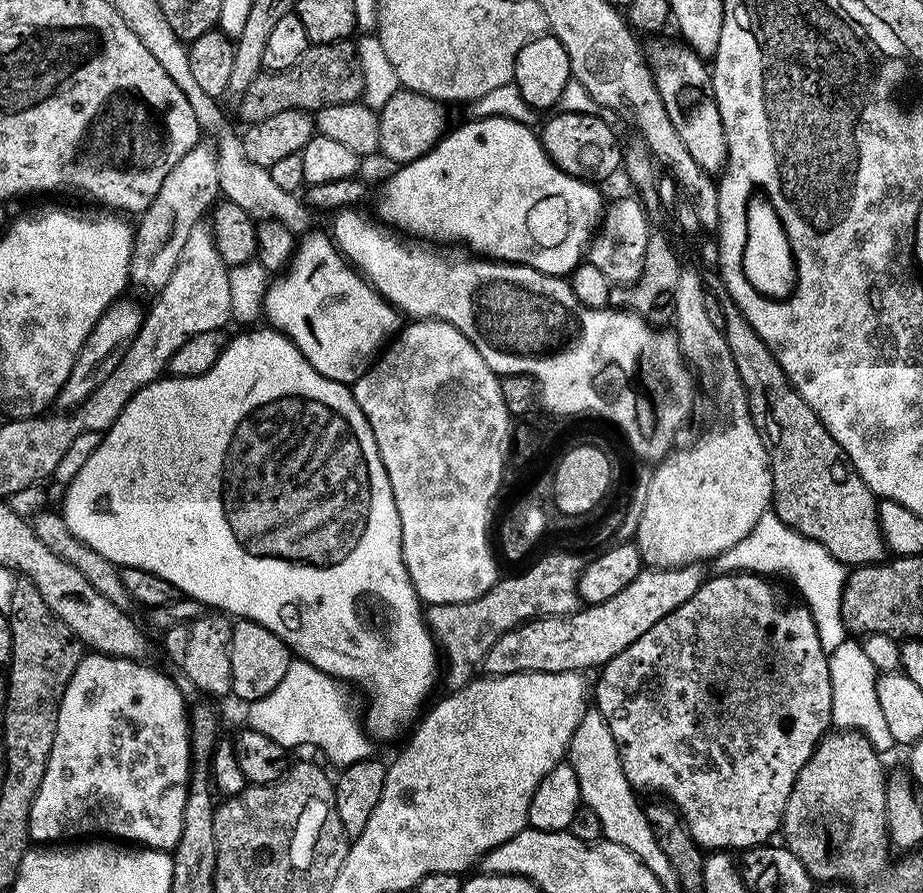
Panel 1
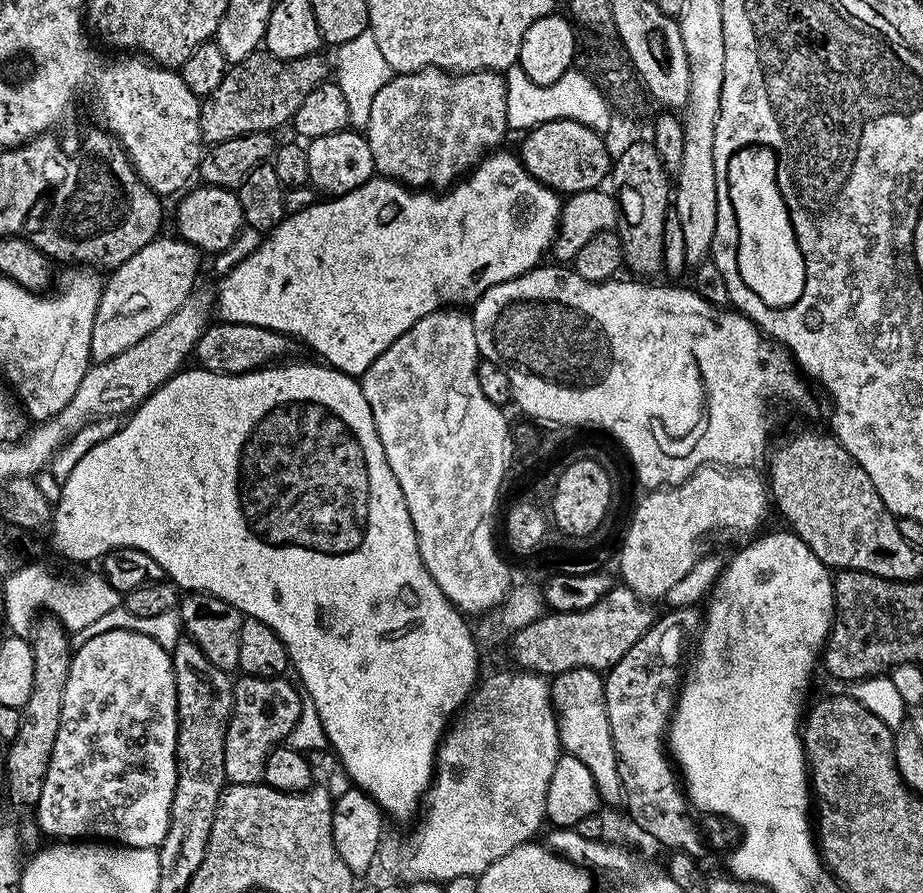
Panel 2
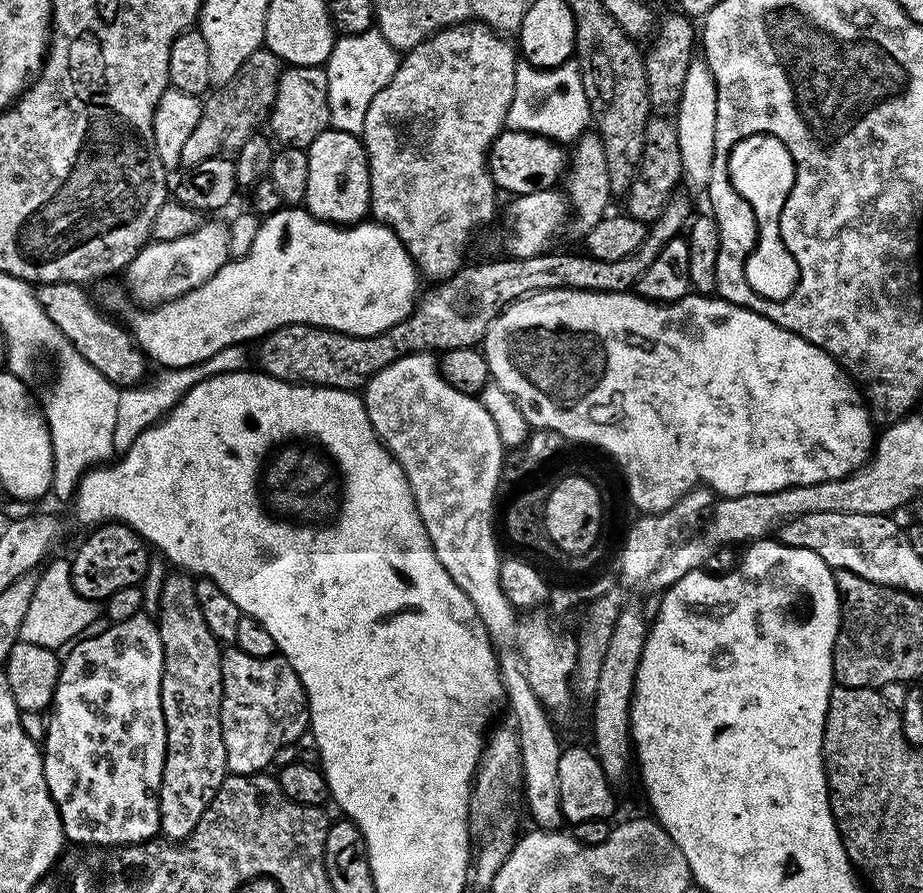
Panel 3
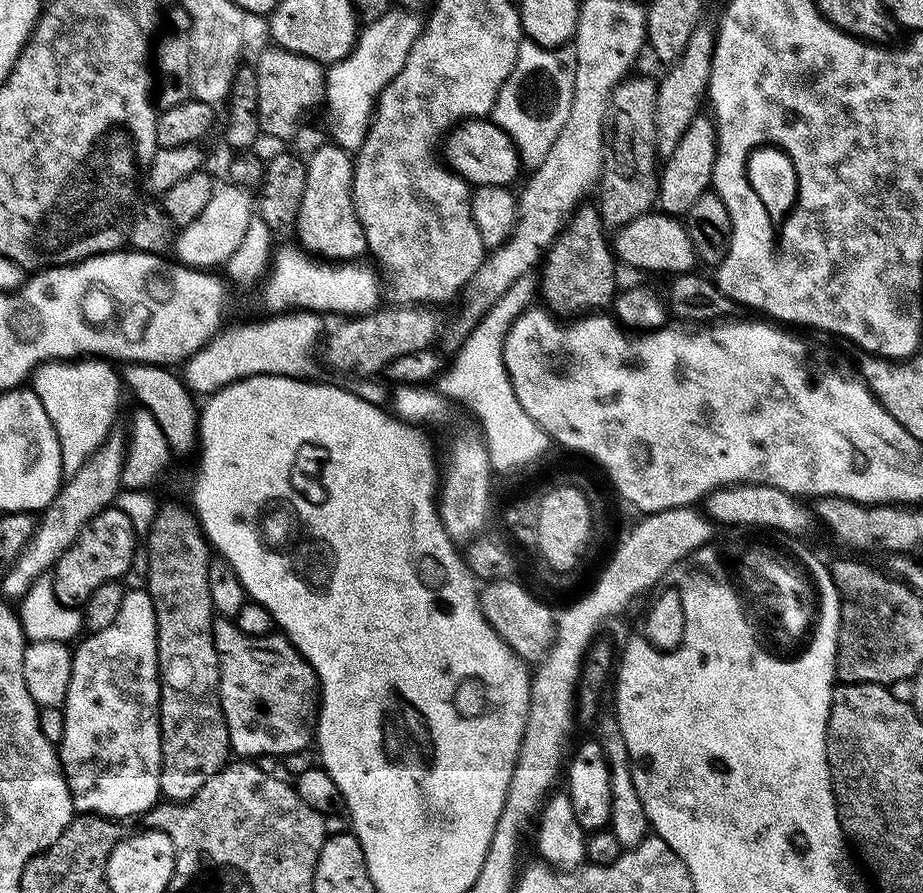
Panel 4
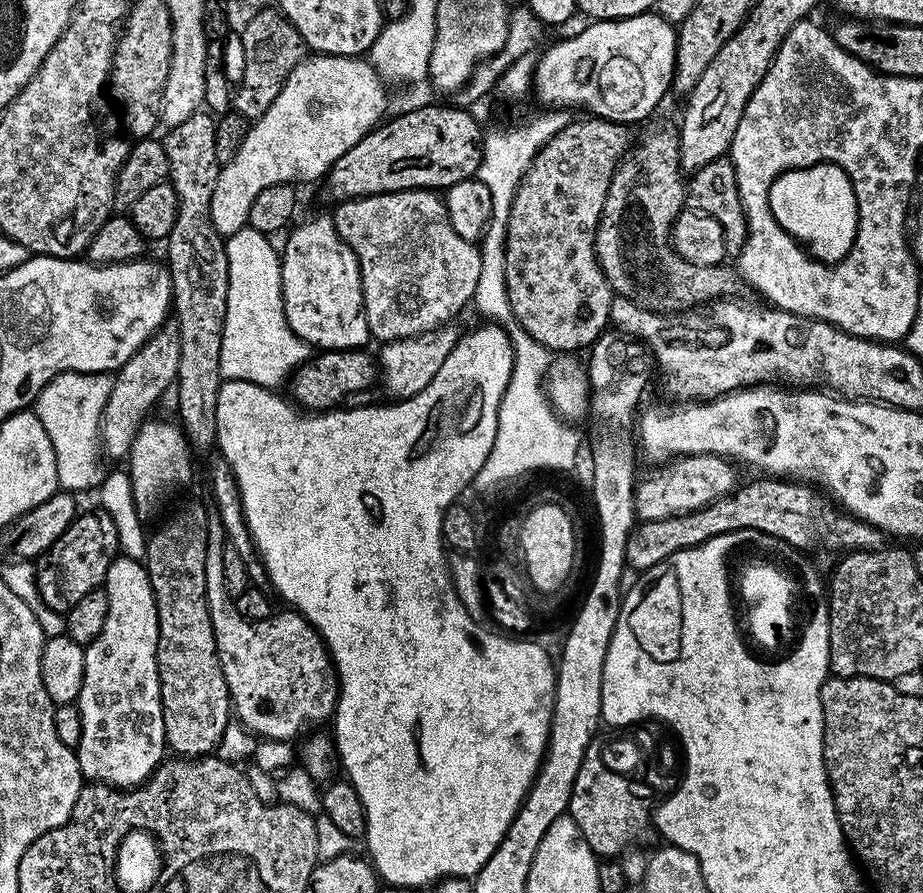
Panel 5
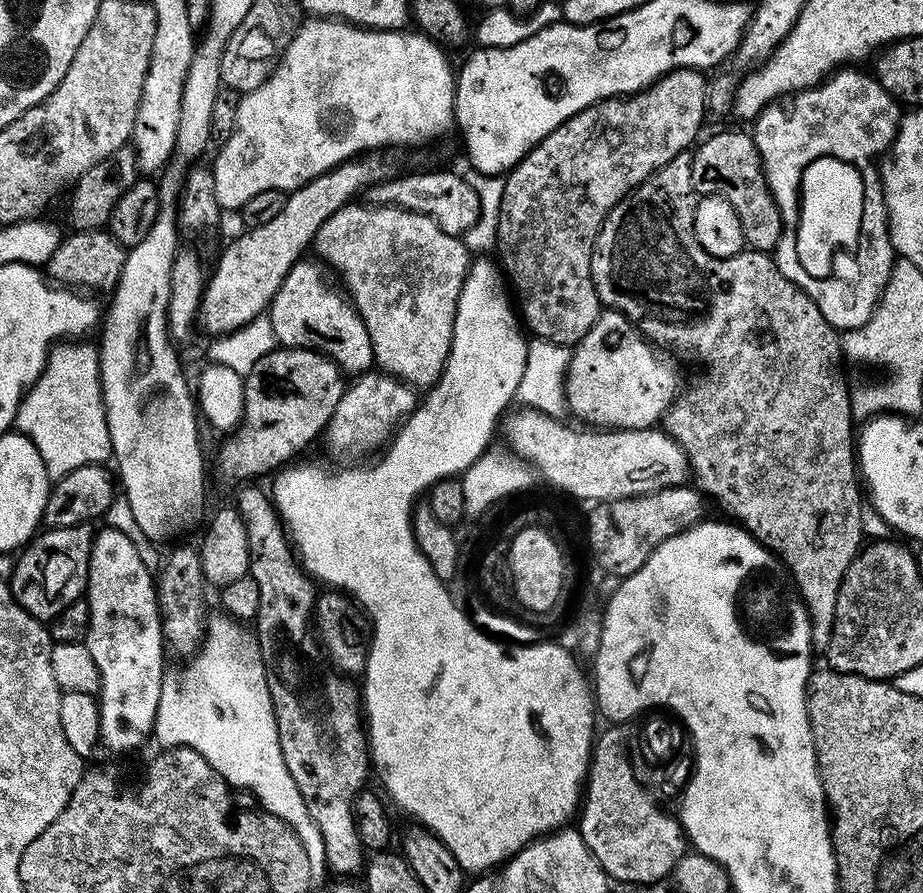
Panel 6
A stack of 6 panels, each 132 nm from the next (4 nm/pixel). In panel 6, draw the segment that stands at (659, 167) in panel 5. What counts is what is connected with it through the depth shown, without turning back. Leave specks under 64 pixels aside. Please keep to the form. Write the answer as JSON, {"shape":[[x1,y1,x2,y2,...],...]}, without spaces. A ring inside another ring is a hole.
{"shape":[[687,151,678,154,678,158,670,158,670,162,666,162,666,166,662,166,662,170,658,170,650,178,646,178,646,182,642,182,629,194,626,198,622,198,622,202,618,202,618,206,614,206,608,215,604,217,604,224,600,228,600,233,596,236,596,241,592,247,592,285,596,288,596,293,600,299,601,305,605,309,613,312,620,312,626,319,632,323,637,330,644,335,645,340,651,342,657,349,665,350,669,348,672,352,685,352,688,356,693,356,696,360,701,360,708,369,705,370,704,376,700,376,692,385,685,387,683,391,676,397,676,401,668,408,662,421,663,431,667,432,673,440,678,442,678,446,686,454,688,459,688,466,690,469,691,479,694,481,695,487,699,488,704,493,705,497,714,499,720,503,720,508,724,512,729,512,731,519,739,524,741,528,746,529,752,537,761,544,763,548,768,549,781,564,788,570,791,583,794,585,797,592,800,593,800,601,804,604,804,609,808,611,808,621,812,627,812,642,817,649,827,649,829,642,832,640,832,627,834,626,834,606,838,602,838,586,842,586,842,578,846,574,846,570,850,566,850,562,855,558,856,553,860,551,862,545,865,543,864,537,864,508,860,505,860,496,862,500,862,484,858,479,858,452,854,447,854,428,852,432,852,423,854,417,852,415,852,398,850,395,850,388,844,385,844,380,840,377,840,372,836,367,839,366,840,360,842,361,842,336,841,333,834,326,830,326,830,322,826,322,826,318,822,318,822,312,818,310,815,302,809,298,808,295,798,286,794,286,794,282,790,282,778,269,776,269,775,259,767,252,753,252,745,250,734,254,733,256,715,256,710,254,698,242,698,238,694,234,694,222,696,221,696,202,697,194,694,190,694,181,690,178,690,166,692,165,692,152]]}

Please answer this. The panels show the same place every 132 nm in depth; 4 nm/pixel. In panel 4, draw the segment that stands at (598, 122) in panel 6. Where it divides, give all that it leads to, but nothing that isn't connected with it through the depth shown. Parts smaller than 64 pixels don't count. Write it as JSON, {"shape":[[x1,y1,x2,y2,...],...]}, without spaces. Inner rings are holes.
{"shape":[[581,206,572,214,571,220,564,225,564,229,556,235,556,239,542,257,542,269,544,277,540,280,540,292,544,295,543,303,553,313,576,312,572,314,584,314,587,308,607,309,612,301,616,299,618,285,616,285,617,261,614,259,613,249,610,247,610,240,604,237,606,225,600,218,600,213,595,207,587,208]]}

